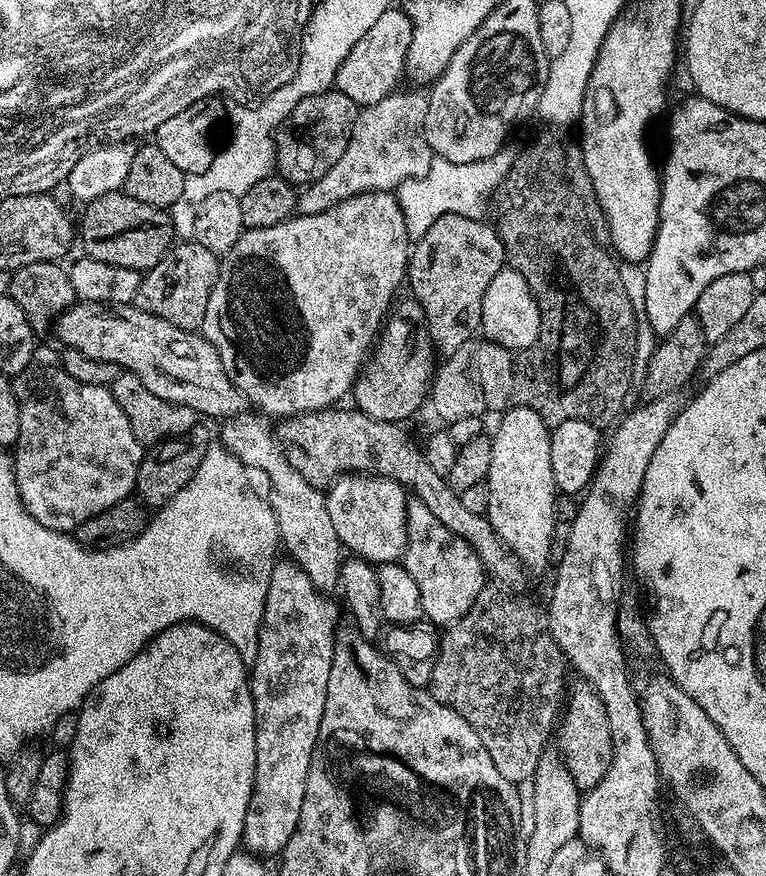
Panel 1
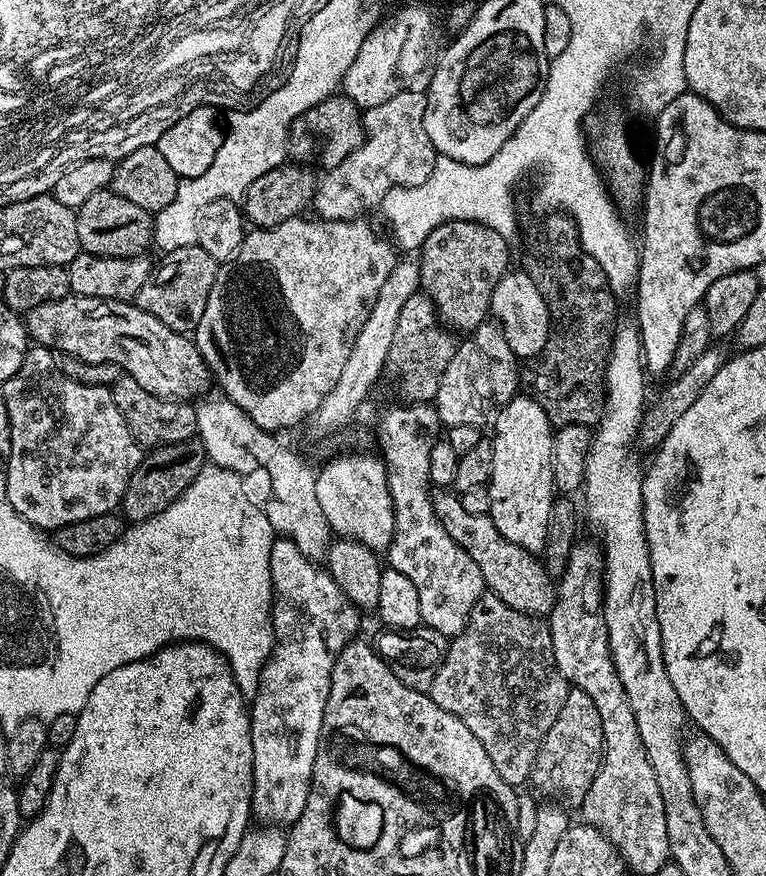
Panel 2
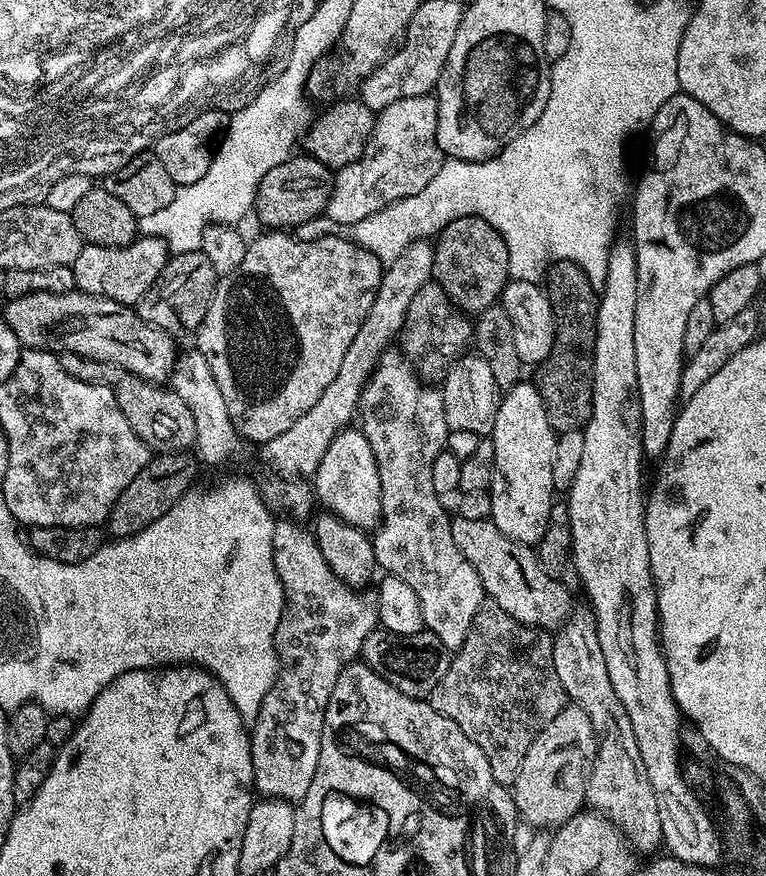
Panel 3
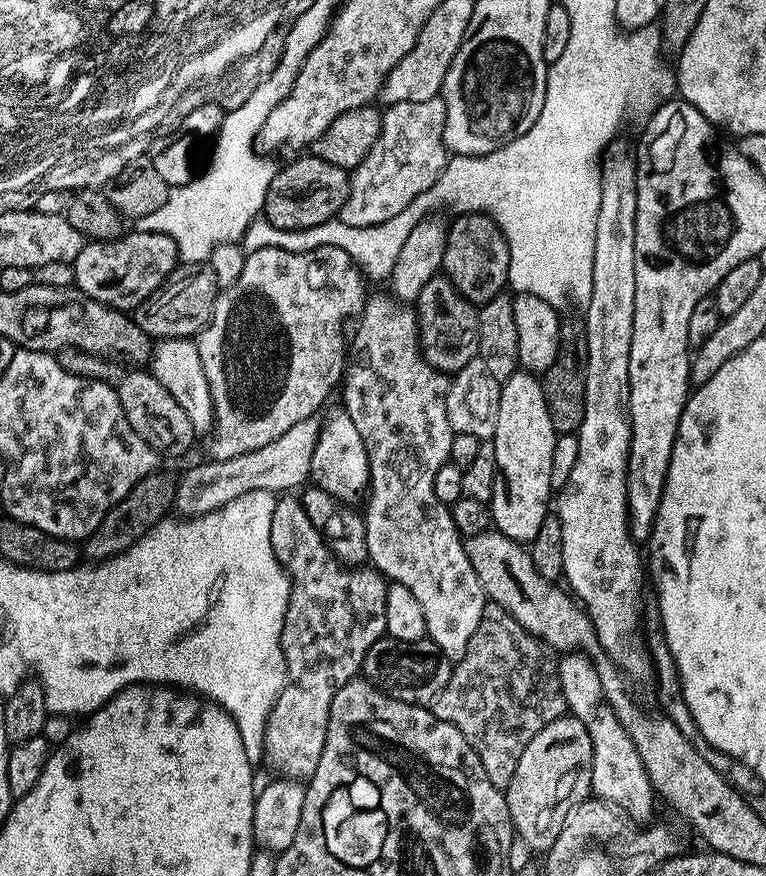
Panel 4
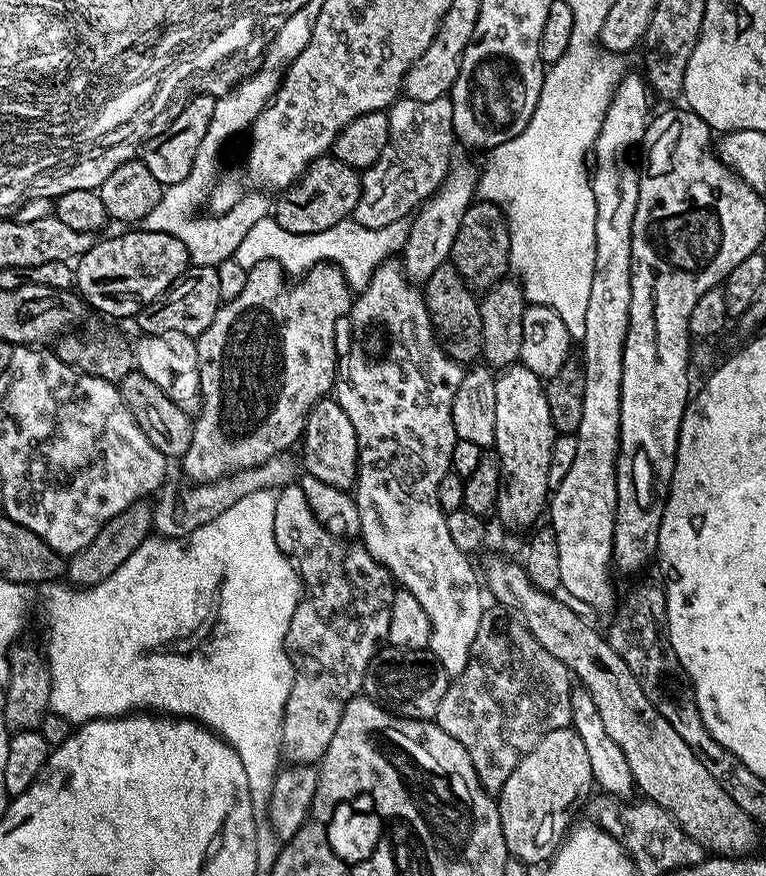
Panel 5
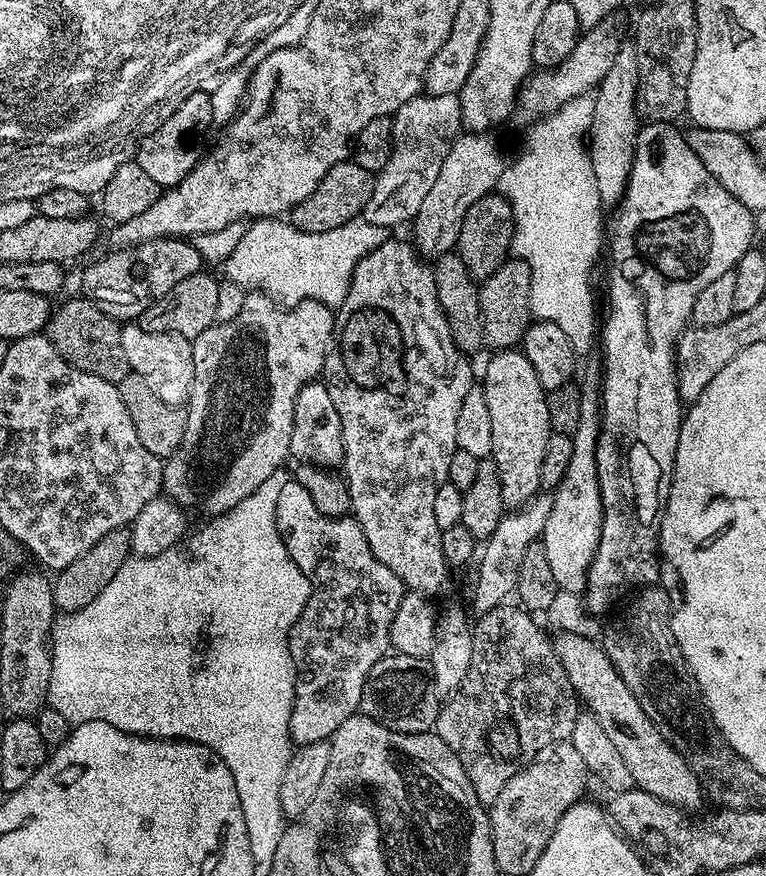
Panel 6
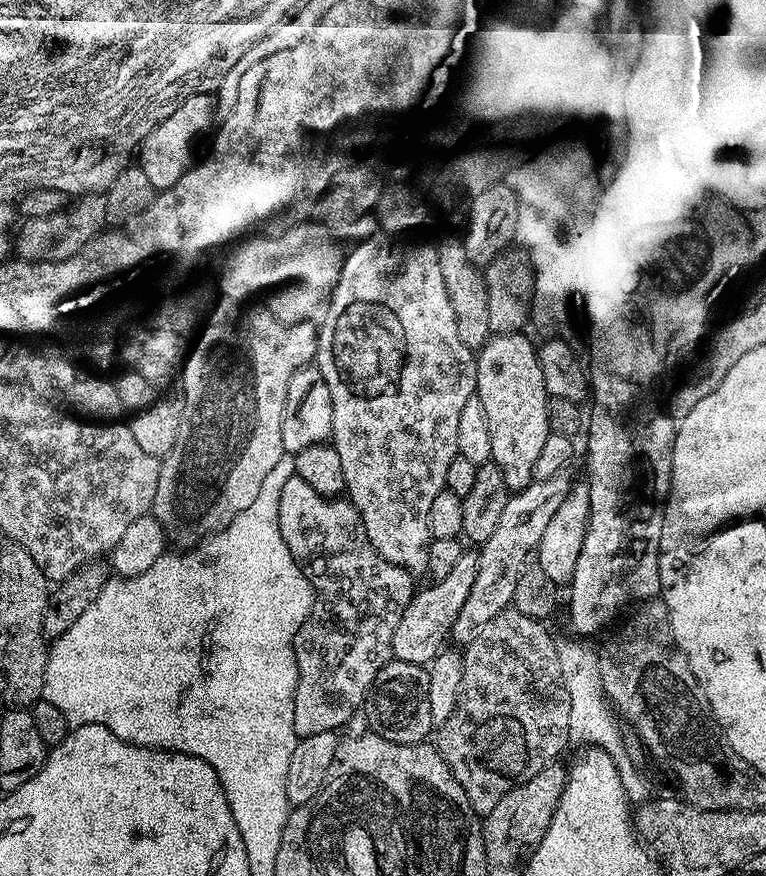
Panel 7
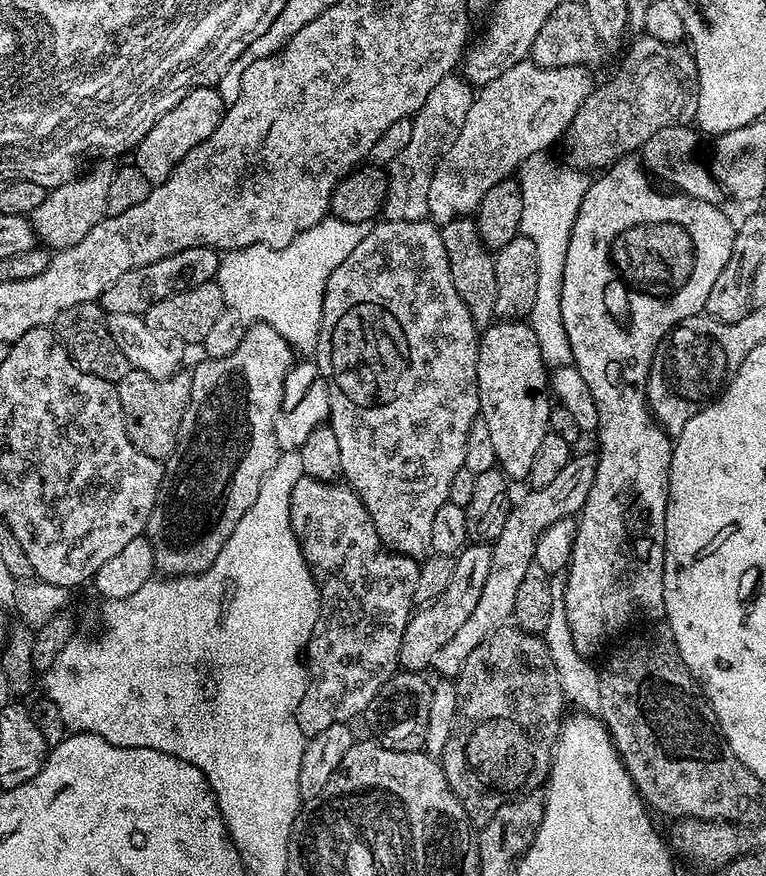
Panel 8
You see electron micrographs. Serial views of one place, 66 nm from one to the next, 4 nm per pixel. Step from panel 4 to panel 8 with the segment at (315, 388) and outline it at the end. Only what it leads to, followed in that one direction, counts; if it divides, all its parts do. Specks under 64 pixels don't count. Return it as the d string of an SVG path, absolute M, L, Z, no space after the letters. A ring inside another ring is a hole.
M253 323L249 328L252 329L249 332L247 329L241 335L240 344L237 348L231 349L231 351L222 356L201 359L201 364L193 372L190 372L192 382L190 386L190 402L188 403L188 408L184 411L180 436L176 440L176 449L173 450L171 459L164 464L164 481L160 483L160 493L156 499L154 510L148 519L146 529L147 539L152 541L152 553L154 554L156 568L159 571L164 571L161 573L165 577L194 576L205 572L210 567L214 562L214 558L218 558L218 554L222 550L224 543L230 538L234 526L238 526L242 514L246 514L246 510L250 510L250 506L254 506L254 502L258 498L258 490L262 490L262 482L266 478L266 474L270 474L274 462L280 456L281 450L274 438L274 418L278 414L280 403L282 402L284 379L294 363L294 349L270 325Z

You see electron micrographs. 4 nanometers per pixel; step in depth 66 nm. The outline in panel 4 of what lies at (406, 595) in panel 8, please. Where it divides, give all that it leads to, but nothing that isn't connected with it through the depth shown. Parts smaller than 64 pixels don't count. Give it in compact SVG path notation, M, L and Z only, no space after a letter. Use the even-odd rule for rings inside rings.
M281 495L277 499L274 510L268 517L268 520L268 545L274 550L274 558L278 558L278 562L288 574L288 579L292 582L292 593L288 599L288 609L286 610L286 618L282 626L282 638L280 639L280 645L284 651L284 661L288 667L288 680L284 684L284 689L278 694L278 698L270 710L270 718L266 722L266 738L264 739L262 764L265 764L272 771L272 774L275 774L277 777L285 780L299 780L304 782L312 777L314 770L318 766L318 758L322 758L322 746L326 746L326 730L330 722L330 702L334 698L336 690L342 686L346 686L346 682L357 679L358 673L364 667L366 650L370 650L370 646L374 646L374 642L378 642L386 633L386 590L388 589L389 581L381 572L376 571L371 566L349 566L340 563L337 556L328 548L323 534L318 530L314 530L314 522L310 522L310 518L306 518L306 510L302 506L300 499L295 495Z

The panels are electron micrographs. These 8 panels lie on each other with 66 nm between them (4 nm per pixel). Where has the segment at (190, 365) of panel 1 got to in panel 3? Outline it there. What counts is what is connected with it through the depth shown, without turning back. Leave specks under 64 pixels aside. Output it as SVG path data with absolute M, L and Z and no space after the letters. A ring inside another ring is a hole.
M79 290L66 294L50 294L49 292L35 292L26 294L22 298L14 298L5 303L2 319L8 323L10 330L18 338L24 348L37 348L43 352L73 352L98 362L117 364L125 373L141 376L144 380L164 382L171 377L172 368L176 365L178 351L177 341L168 332L147 324L142 317L136 315L135 307L122 302L110 302L110 298L91 296Z

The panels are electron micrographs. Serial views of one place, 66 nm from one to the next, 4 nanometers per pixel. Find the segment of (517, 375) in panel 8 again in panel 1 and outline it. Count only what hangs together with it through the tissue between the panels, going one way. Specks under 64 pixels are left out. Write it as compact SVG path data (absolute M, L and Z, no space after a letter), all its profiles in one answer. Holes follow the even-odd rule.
M512 406L499 417L500 425L492 436L492 457L486 481L490 490L487 518L494 530L510 546L510 550L529 573L544 572L552 551L552 531L556 525L556 483L554 470L550 470L550 429L534 410Z

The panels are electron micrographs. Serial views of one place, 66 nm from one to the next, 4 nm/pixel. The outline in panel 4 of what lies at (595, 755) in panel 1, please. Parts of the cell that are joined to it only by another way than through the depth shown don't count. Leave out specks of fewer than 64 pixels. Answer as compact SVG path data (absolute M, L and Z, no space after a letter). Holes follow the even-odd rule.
M571 714L559 716L550 726L542 726L534 738L530 738L530 746L522 750L522 758L518 758L518 766L514 766L514 778L510 778L504 792L506 806L510 810L513 833L533 853L547 853L550 846L558 838L562 830L562 822L566 822L566 814L578 806L578 802L589 799L592 791L592 743L590 734L586 734L586 726L578 722Z

